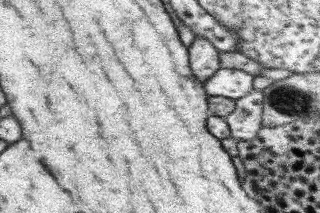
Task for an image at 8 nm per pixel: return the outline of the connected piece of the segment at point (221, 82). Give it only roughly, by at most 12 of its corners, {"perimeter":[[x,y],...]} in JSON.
{"perimeter":[[220,67],[204,82],[210,96],[237,101],[253,89],[254,77]]}

